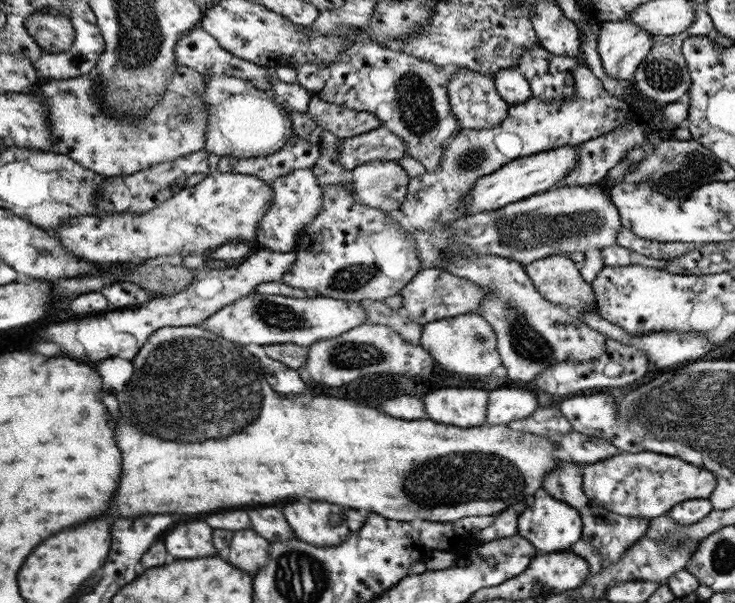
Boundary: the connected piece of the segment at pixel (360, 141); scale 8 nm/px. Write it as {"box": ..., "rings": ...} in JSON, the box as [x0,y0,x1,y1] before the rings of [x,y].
{"box":[336,126,408,170],"rings":[[[381,126],[376,130],[342,139],[338,145],[336,160],[346,166],[346,170],[354,170],[368,160],[400,160],[408,154],[400,136],[396,136],[386,127]]]}

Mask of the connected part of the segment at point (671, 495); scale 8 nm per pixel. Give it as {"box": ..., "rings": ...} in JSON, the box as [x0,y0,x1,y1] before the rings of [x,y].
{"box":[582,451,719,519],"rings":[[[650,451],[621,452],[605,460],[586,464],[582,472],[583,492],[586,497],[619,516],[640,519],[667,515],[674,505],[686,500],[708,499],[719,482],[719,478],[703,466],[695,466],[680,458]]]}

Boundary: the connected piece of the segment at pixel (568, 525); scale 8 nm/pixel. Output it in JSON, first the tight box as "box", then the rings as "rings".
{"box":[517,496,583,554],"rings":[[[552,496],[533,497],[528,508],[520,510],[517,535],[530,540],[539,554],[570,550],[571,546],[583,536],[583,521],[580,512],[574,507]]]}

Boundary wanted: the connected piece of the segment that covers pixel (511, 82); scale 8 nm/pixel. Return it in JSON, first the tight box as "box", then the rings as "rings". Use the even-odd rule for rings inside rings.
{"box":[492,68,532,105],"rings":[[[504,68],[492,75],[498,94],[510,105],[524,103],[532,97],[532,91],[526,77],[516,68]]]}

